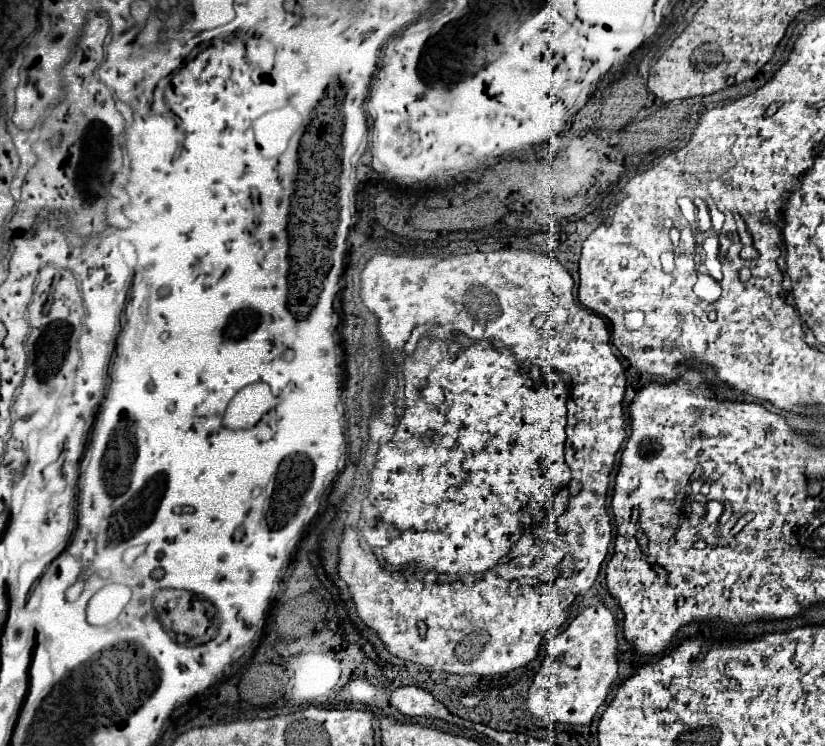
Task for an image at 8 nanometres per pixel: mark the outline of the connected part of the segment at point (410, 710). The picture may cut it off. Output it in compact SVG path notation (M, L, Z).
M396 688L390 696L390 704L406 716L430 716L460 724L462 720L446 710L430 692L422 688Z

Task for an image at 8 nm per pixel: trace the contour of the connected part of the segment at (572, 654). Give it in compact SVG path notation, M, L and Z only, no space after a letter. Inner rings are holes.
M590 606L580 612L562 634L545 644L546 660L528 690L530 714L562 724L592 722L616 680L616 646L616 618L606 606Z

